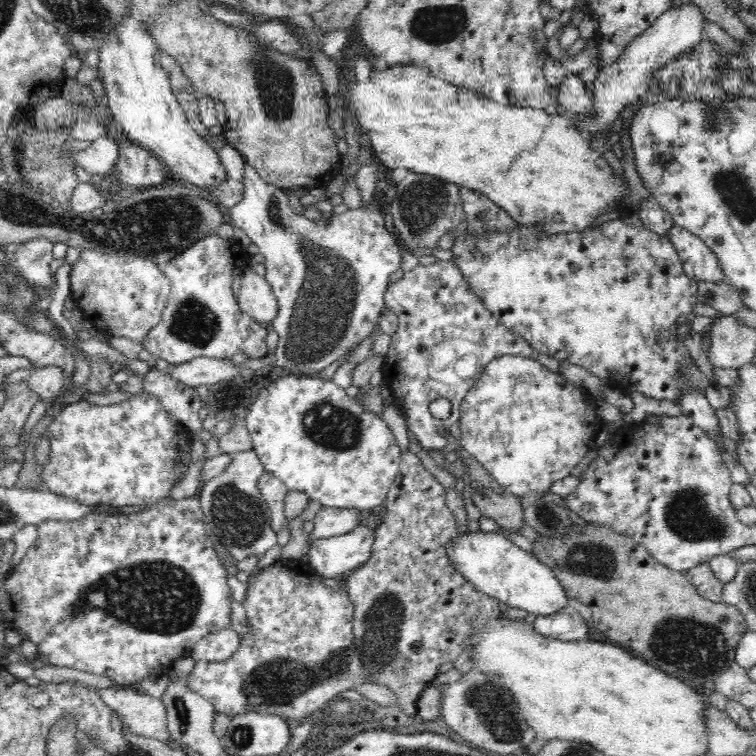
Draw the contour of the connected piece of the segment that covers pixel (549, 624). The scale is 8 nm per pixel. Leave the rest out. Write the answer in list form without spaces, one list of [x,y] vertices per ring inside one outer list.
[[[572,607],[558,615],[536,617],[532,629],[539,636],[562,641],[582,641],[589,632],[586,620]]]

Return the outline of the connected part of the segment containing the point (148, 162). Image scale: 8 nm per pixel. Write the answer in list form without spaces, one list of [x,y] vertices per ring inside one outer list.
[[[116,138],[119,158],[115,170],[115,180],[120,186],[148,188],[163,186],[167,183],[162,162],[153,156],[150,149],[133,140]]]

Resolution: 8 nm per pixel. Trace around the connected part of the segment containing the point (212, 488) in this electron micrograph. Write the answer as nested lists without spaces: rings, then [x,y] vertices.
[[[255,450],[239,452],[230,457],[230,462],[222,474],[198,491],[207,531],[220,539],[237,562],[248,557],[262,557],[277,543],[277,531],[272,526],[273,510],[262,497],[258,484],[264,473],[265,468]]]

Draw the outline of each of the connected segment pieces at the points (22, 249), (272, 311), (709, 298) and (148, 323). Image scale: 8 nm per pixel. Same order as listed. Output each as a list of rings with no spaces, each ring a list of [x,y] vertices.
[[[40,238],[24,241],[17,246],[13,252],[12,266],[16,268],[17,274],[24,279],[32,291],[50,290],[54,286],[54,276],[50,262],[54,260],[51,240]]]
[[[250,268],[241,276],[237,303],[242,312],[250,315],[259,324],[267,326],[276,316],[278,303],[272,287],[264,275],[258,275]]]
[[[698,280],[696,300],[698,303],[712,306],[719,315],[730,315],[743,307],[736,287],[730,282],[716,284]]]
[[[81,251],[70,277],[72,298],[89,326],[108,336],[126,336],[140,343],[160,322],[170,296],[171,284],[162,268],[136,255]]]

